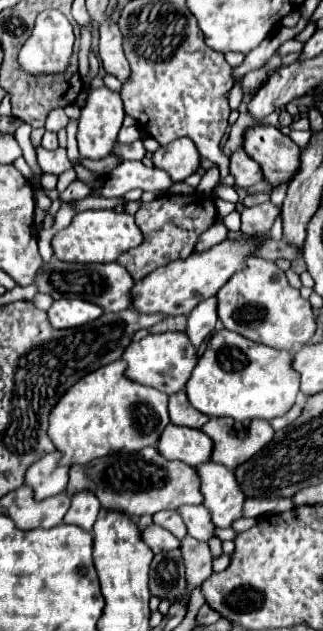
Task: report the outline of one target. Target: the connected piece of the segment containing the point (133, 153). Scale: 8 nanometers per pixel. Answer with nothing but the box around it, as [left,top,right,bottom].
[113,140,145,160]

